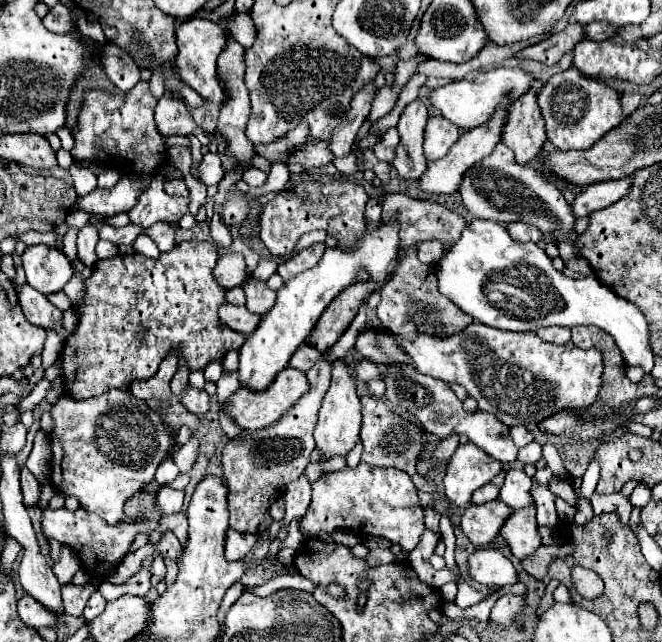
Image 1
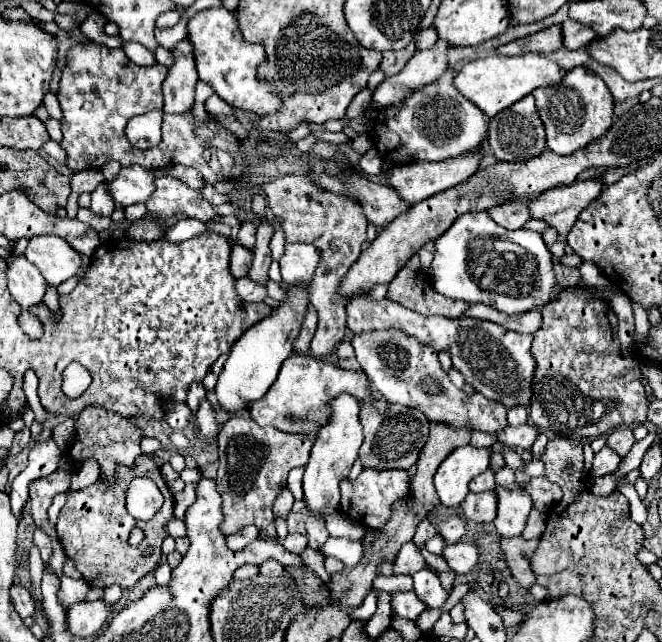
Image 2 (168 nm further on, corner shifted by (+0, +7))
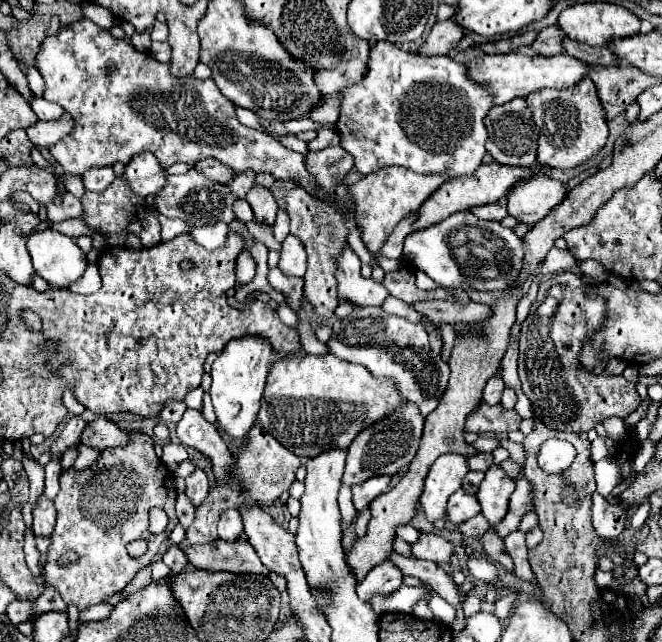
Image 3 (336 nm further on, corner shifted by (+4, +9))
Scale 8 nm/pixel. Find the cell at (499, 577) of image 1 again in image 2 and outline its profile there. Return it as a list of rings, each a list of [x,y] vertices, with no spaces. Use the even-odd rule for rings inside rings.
[[[473,543],[445,545],[443,559],[455,573],[469,575],[479,565],[479,547]]]

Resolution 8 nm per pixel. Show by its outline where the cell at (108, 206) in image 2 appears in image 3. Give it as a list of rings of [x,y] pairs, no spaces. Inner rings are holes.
[[[105,165],[103,169],[89,169],[87,173],[83,173],[83,183],[85,183],[85,189],[89,191],[103,191],[111,185],[111,181],[115,179],[115,173],[113,173],[113,167],[111,165]]]

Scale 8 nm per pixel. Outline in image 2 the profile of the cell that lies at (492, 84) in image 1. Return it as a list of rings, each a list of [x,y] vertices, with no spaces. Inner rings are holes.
[[[527,53],[519,57],[493,55],[493,57],[471,61],[455,75],[453,83],[455,83],[455,89],[459,89],[459,93],[463,93],[465,99],[475,103],[475,107],[479,107],[487,117],[495,117],[497,113],[501,113],[503,109],[507,109],[521,97],[529,95],[533,89],[555,85],[561,81],[561,77],[563,77],[563,71],[557,63],[545,59],[543,55]]]

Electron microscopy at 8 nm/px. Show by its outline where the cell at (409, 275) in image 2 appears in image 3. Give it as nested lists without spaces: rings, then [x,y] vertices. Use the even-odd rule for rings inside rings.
[[[405,263],[399,271],[393,271],[393,273],[385,273],[385,279],[383,279],[383,285],[385,289],[405,301],[405,303],[417,303],[417,301],[431,301],[431,299],[453,299],[451,293],[447,293],[445,289],[437,289],[437,291],[423,291],[423,289],[417,289],[415,285],[415,273],[413,269],[409,269]]]

